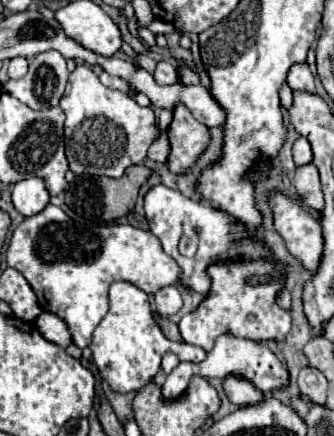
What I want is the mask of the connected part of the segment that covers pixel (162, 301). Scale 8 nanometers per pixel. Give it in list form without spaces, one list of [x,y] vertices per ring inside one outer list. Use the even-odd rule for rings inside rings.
[[[163,286],[163,288],[155,294],[155,306],[157,306],[157,312],[159,312],[161,316],[177,314],[177,312],[181,310],[181,306],[183,306],[179,288],[177,288],[177,286]]]

